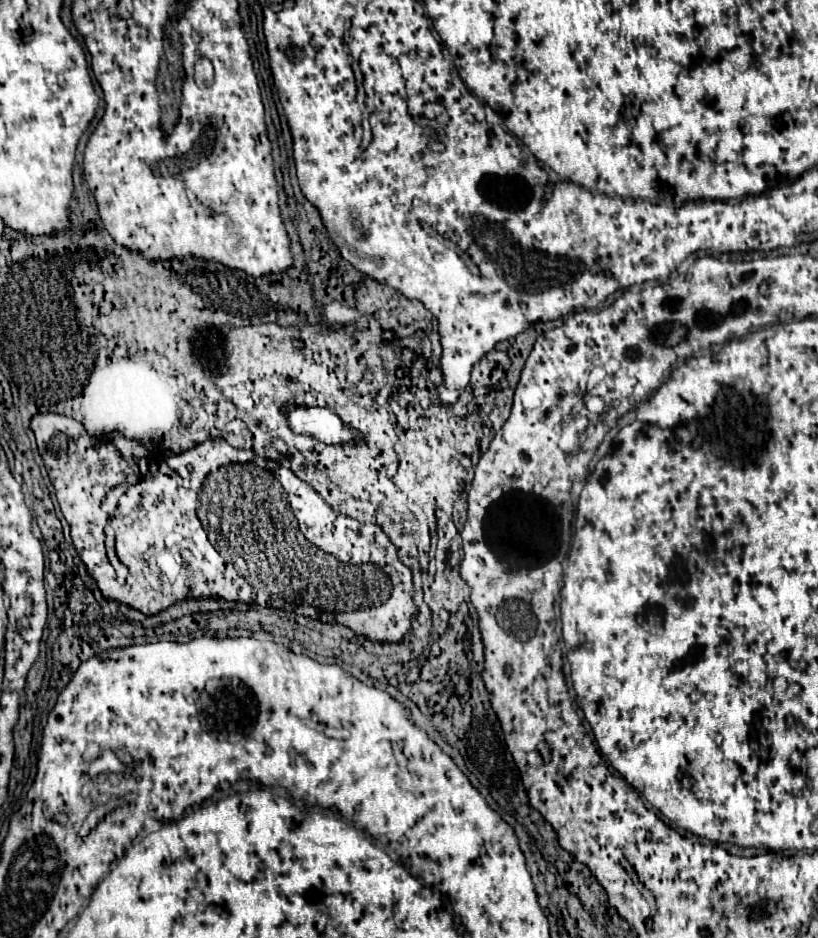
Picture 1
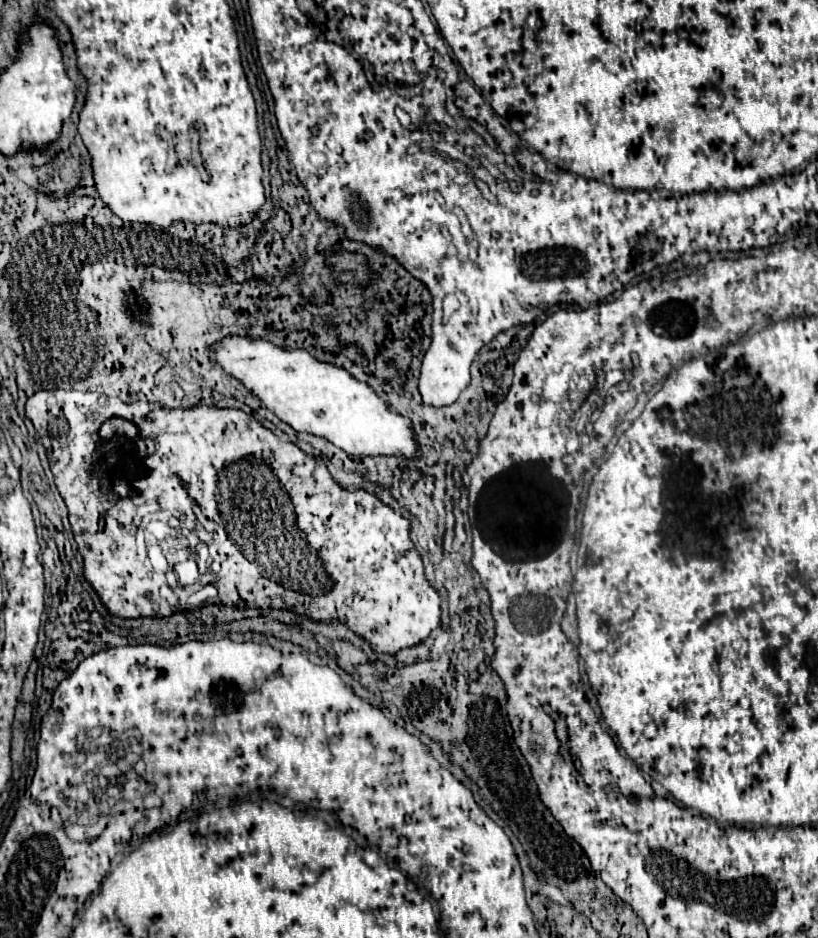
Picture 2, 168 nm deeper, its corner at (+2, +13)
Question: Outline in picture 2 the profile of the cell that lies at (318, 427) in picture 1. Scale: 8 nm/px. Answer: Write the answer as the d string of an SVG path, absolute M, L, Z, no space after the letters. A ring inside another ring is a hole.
M225 335L213 347L209 347L213 363L217 363L225 373L239 379L253 395L257 395L263 405L273 411L281 421L291 425L295 431L307 431L323 437L351 455L399 455L405 459L419 459L421 447L413 431L409 417L391 413L389 405L377 397L371 385L357 381L349 371L315 359L307 349L285 349L267 339L247 337L247 335Z

